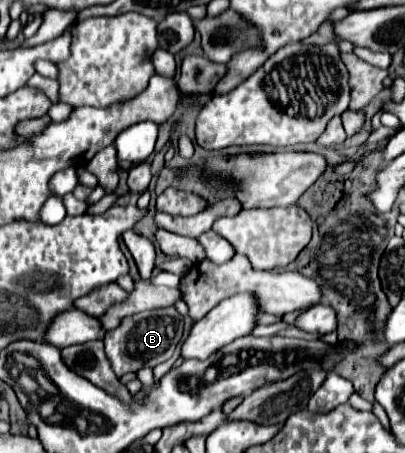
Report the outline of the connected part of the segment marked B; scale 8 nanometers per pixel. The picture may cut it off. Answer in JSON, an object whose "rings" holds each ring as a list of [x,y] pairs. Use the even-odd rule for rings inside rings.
{"rings":[[[176,308],[146,310],[146,312],[124,318],[122,324],[116,330],[108,330],[108,334],[104,338],[106,356],[112,364],[114,374],[120,378],[132,370],[144,368],[148,364],[148,360],[150,360],[150,368],[154,368],[154,366],[166,362],[168,358],[172,358],[176,344],[182,338],[182,328],[184,328],[184,320],[176,312]]]}

